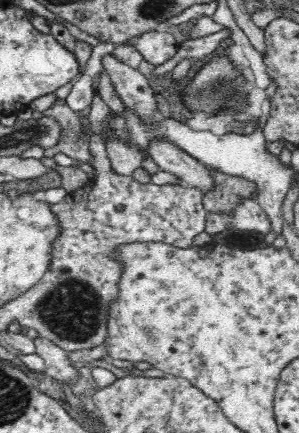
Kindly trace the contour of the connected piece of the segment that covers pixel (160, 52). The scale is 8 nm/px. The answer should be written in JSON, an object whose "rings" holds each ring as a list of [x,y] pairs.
{"rings":[[[166,28],[141,33],[133,45],[146,61],[155,66],[171,59],[178,50],[179,43]]]}

